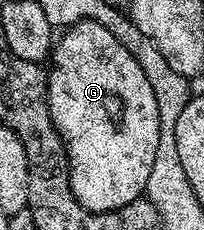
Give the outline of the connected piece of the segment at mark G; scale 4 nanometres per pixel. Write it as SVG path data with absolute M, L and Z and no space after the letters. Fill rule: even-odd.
M81 19L79 23L72 24L61 35L64 36L61 39L59 36L55 40L50 56L52 67L47 68L48 108L50 117L62 137L64 147L68 150L68 176L72 192L87 211L117 211L130 205L135 199L141 198L148 190L150 169L154 165L154 153L158 153L158 133L160 132L158 101L154 101L154 89L150 89L150 81L146 81L146 73L142 73L142 65L138 65L138 61L130 53L130 49L126 49L126 45L122 45L122 41L118 41L118 37L114 37L114 33L110 33L110 29L106 29L106 25L93 19Z

